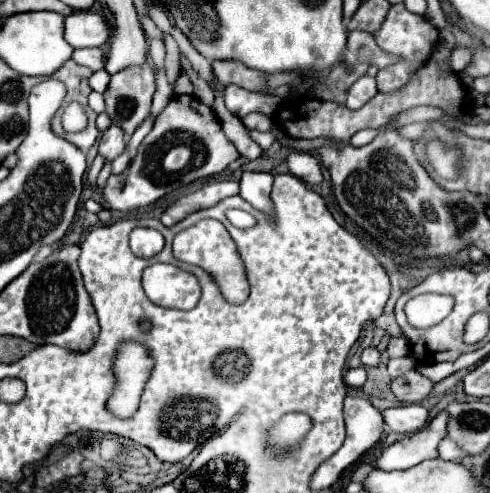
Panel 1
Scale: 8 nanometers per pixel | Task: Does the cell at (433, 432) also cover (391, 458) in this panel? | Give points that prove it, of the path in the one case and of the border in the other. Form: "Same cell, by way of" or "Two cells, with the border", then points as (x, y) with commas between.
Same cell, by way of (414, 446)

